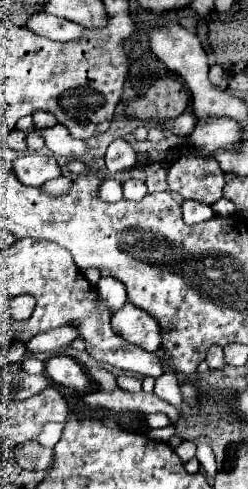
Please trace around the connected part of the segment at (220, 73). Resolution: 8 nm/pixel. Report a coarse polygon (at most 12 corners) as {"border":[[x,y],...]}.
{"border":[[219,65],[209,71],[209,81],[215,87],[227,89],[225,71]]}

